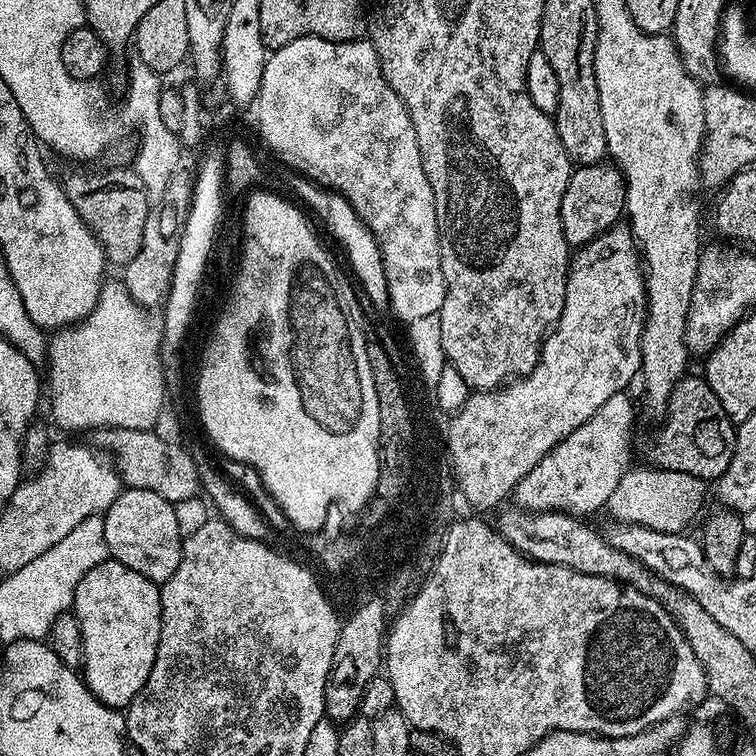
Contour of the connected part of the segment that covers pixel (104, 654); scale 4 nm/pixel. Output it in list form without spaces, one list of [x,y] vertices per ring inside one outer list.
[[[109,558],[94,566],[94,570],[87,572],[82,582],[78,582],[71,611],[79,620],[82,630],[84,683],[106,707],[127,709],[132,699],[142,690],[142,686],[146,686],[146,678],[150,678],[150,670],[154,666],[160,641],[160,588],[150,578],[142,578],[138,570],[130,570],[122,566],[122,562]]]

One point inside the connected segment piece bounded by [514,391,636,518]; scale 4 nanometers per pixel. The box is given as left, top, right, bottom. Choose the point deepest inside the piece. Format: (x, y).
(582, 470)

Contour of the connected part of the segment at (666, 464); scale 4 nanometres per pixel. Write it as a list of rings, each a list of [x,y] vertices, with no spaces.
[[[685,375],[683,380],[676,383],[672,396],[669,397],[666,405],[668,421],[660,428],[660,433],[656,436],[656,441],[652,444],[648,456],[653,465],[666,471],[682,471],[686,474],[694,475],[707,482],[719,480],[722,474],[726,474],[726,466],[730,466],[730,458],[734,458],[734,446],[736,445],[737,425],[722,410],[722,402],[718,402],[718,394],[710,390],[708,381],[699,375]]]

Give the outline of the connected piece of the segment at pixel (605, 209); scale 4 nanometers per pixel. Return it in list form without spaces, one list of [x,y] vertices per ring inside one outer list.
[[[612,162],[585,164],[577,167],[566,186],[566,194],[562,194],[562,210],[560,218],[562,234],[570,246],[583,246],[594,237],[607,232],[617,223],[616,220],[625,215],[624,207],[624,175]]]

